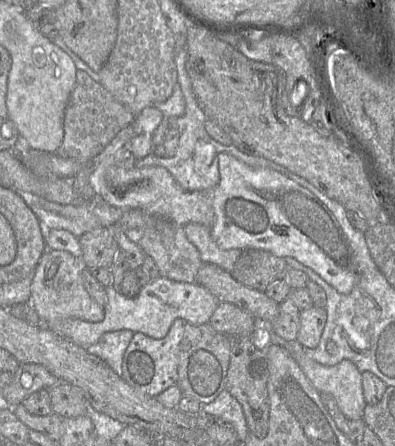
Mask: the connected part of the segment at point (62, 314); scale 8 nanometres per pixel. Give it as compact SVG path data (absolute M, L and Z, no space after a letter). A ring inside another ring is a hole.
M47 249L34 270L31 283L30 303L42 325L56 319L78 318L88 322L101 322L105 317L104 307L98 304L84 287L80 258L62 250Z

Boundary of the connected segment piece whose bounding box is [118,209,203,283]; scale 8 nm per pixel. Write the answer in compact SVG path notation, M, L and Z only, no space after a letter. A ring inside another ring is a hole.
M139 209L124 211L118 226L129 240L154 260L161 277L177 282L196 283L198 270L203 263L197 248L187 240L183 227Z

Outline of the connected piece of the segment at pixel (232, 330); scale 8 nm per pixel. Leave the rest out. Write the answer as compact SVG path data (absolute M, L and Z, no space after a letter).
M219 302L208 323L218 332L238 337L250 336L254 322L255 317L247 311L229 302Z

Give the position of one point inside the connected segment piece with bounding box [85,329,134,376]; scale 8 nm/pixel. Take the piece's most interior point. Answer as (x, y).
(110, 348)

